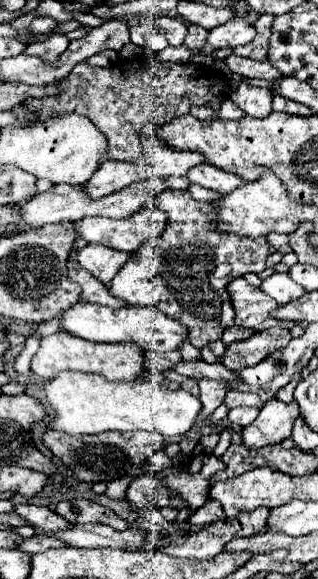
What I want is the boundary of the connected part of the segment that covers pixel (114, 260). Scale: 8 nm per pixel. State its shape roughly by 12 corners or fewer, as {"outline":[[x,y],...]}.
{"outline":[[87,244],[77,262],[111,284],[119,268],[131,258],[99,244]]}

